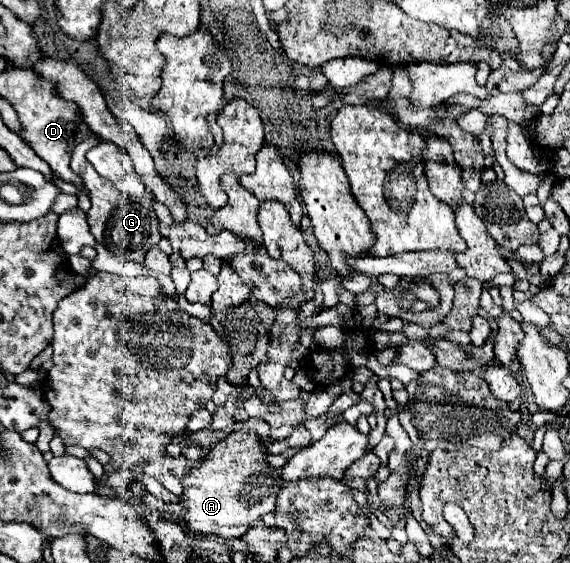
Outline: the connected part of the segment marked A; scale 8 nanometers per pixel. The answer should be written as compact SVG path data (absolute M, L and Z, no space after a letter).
M253 430L231 432L225 440L215 444L215 448L203 458L203 462L183 478L183 488L185 488L183 500L187 506L185 522L189 532L215 534L221 538L241 538L251 528L253 522L261 520L263 514L271 514L275 496L273 496L273 468L265 462L267 454L269 452L265 444Z

